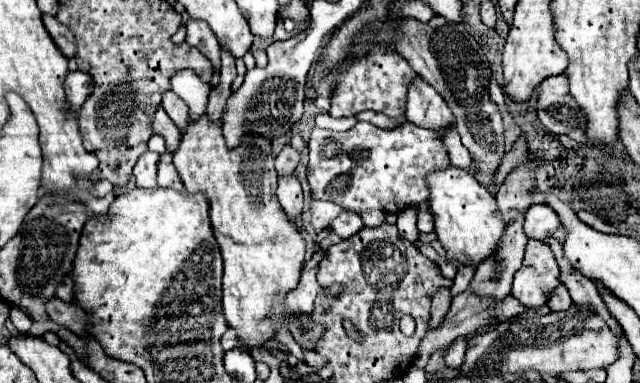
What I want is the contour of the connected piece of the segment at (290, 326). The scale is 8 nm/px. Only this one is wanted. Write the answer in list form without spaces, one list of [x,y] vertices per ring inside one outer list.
[[[203,116],[197,122],[189,122],[179,148],[173,154],[173,164],[185,184],[185,190],[193,194],[201,192],[209,202],[211,228],[223,258],[223,312],[229,326],[239,332],[239,340],[245,346],[263,346],[267,340],[273,340],[281,328],[287,328],[299,346],[313,350],[319,342],[317,338],[323,336],[325,328],[321,324],[303,322],[297,316],[285,316],[283,308],[283,298],[287,296],[287,292],[297,288],[301,278],[305,262],[305,240],[297,226],[287,218],[275,196],[277,172],[273,164],[275,160],[271,156],[271,142],[253,134],[249,134],[243,142],[245,144],[237,150],[227,150],[221,134],[221,122],[211,122],[207,116]]]

